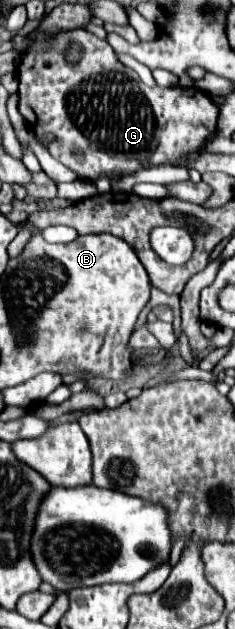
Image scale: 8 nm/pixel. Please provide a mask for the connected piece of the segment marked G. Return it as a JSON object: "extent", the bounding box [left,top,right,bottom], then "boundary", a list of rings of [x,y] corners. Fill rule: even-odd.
{"extent":[18,28,218,180],"boundary":[[[84,28],[60,30],[52,34],[54,42],[40,44],[40,48],[22,54],[18,64],[18,82],[20,82],[20,114],[32,126],[38,138],[52,134],[54,140],[48,142],[48,152],[62,162],[64,166],[76,170],[82,178],[94,180],[98,172],[126,176],[150,164],[176,162],[182,156],[202,150],[206,140],[214,134],[218,120],[218,106],[198,88],[148,88],[142,84],[138,74],[126,68],[118,58],[112,46],[106,40],[100,40]],[[68,42],[78,42],[84,46],[84,58],[80,66],[68,66],[64,62],[64,50]],[[74,150],[84,152],[84,158],[78,160]]]}

